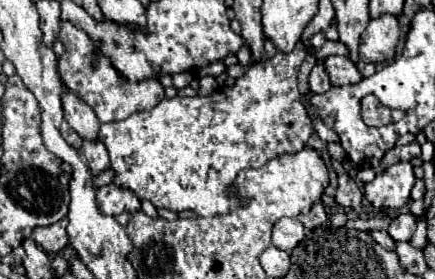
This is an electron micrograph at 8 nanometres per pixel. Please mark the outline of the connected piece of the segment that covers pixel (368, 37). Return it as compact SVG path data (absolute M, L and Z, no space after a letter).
M381 16L367 24L359 42L359 58L361 62L383 64L393 60L395 48L399 44L401 28L395 16Z

